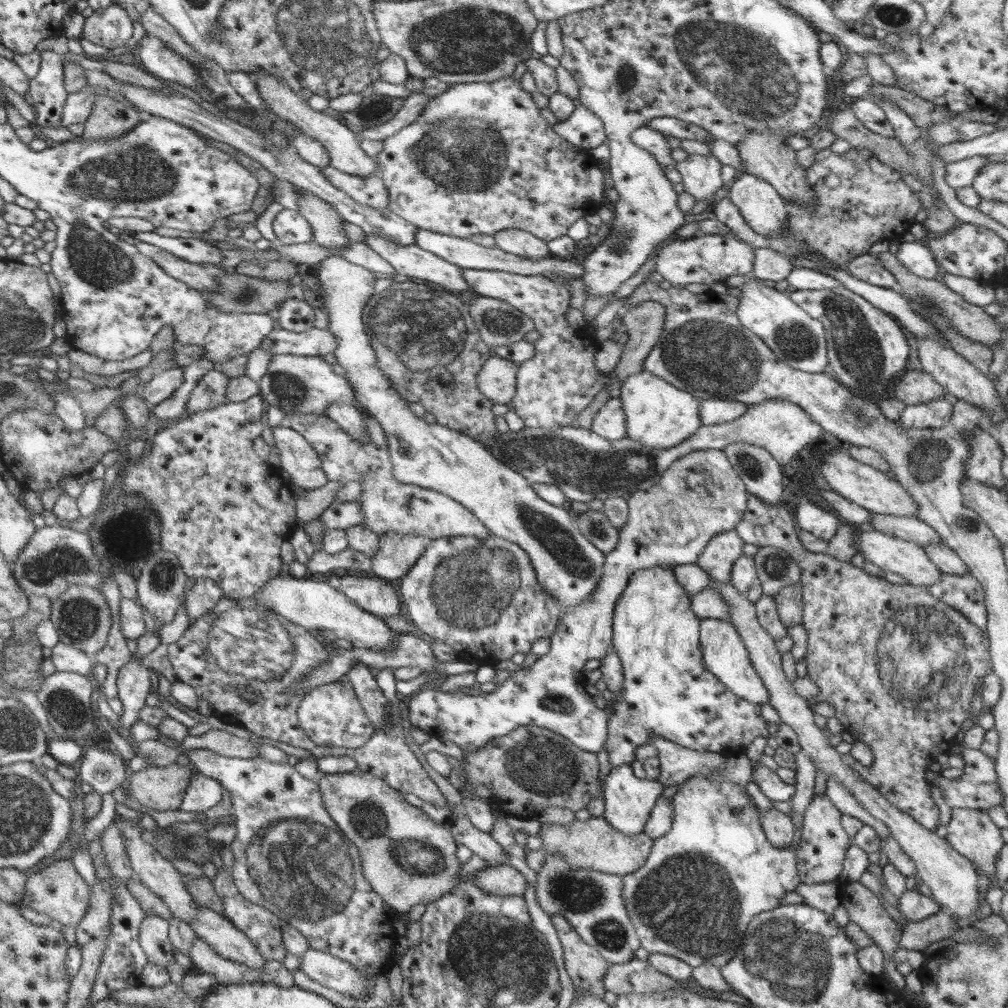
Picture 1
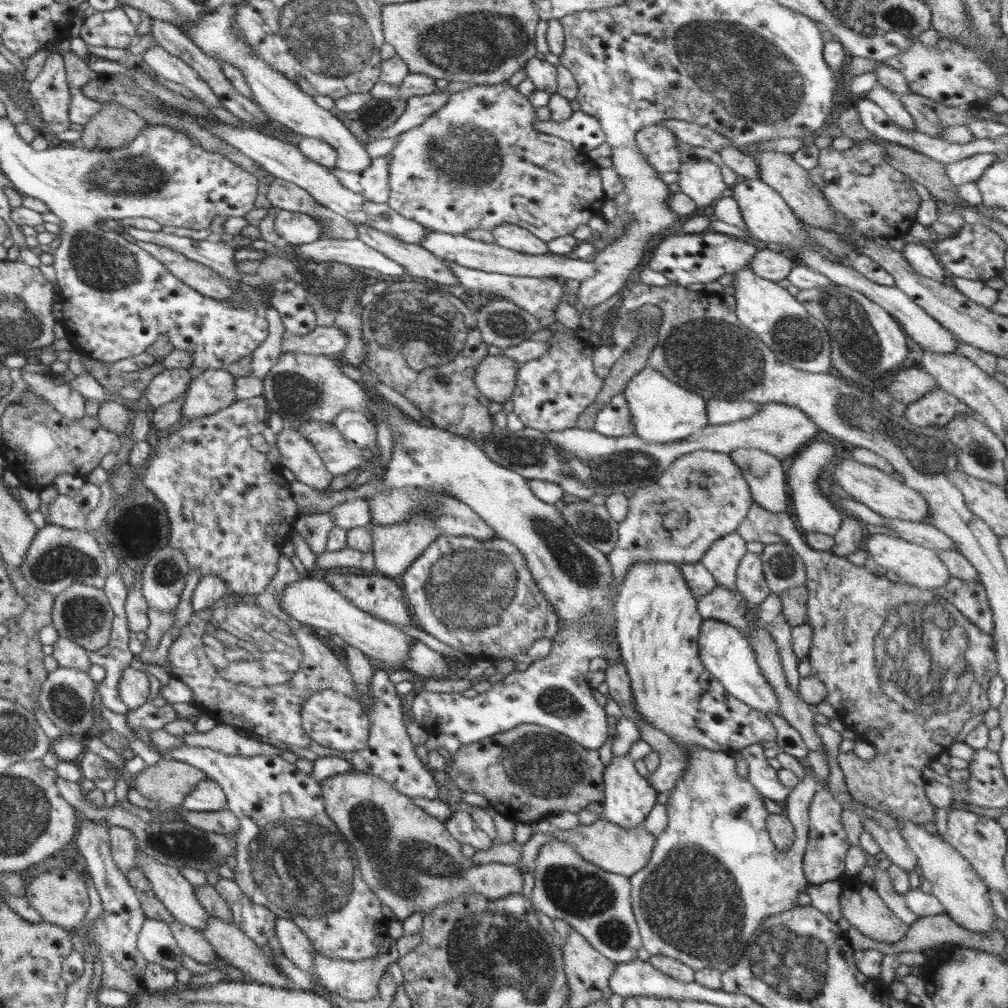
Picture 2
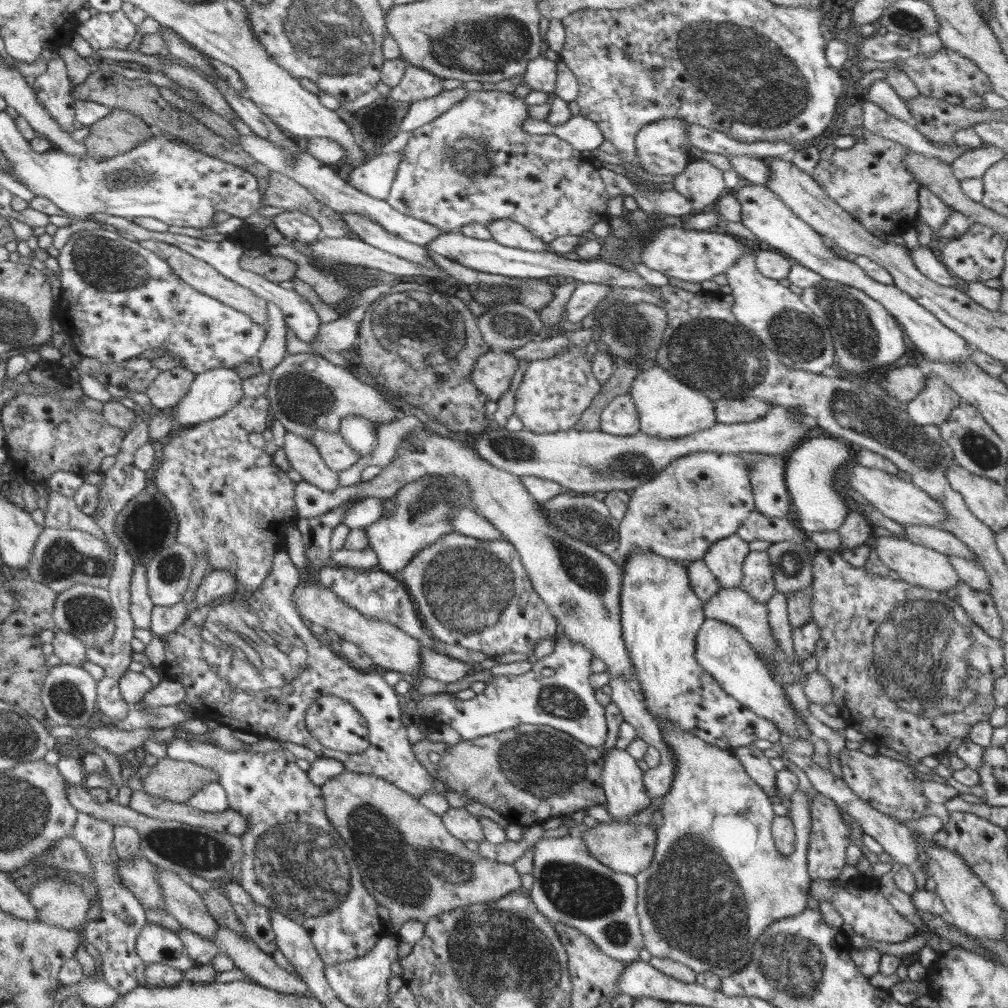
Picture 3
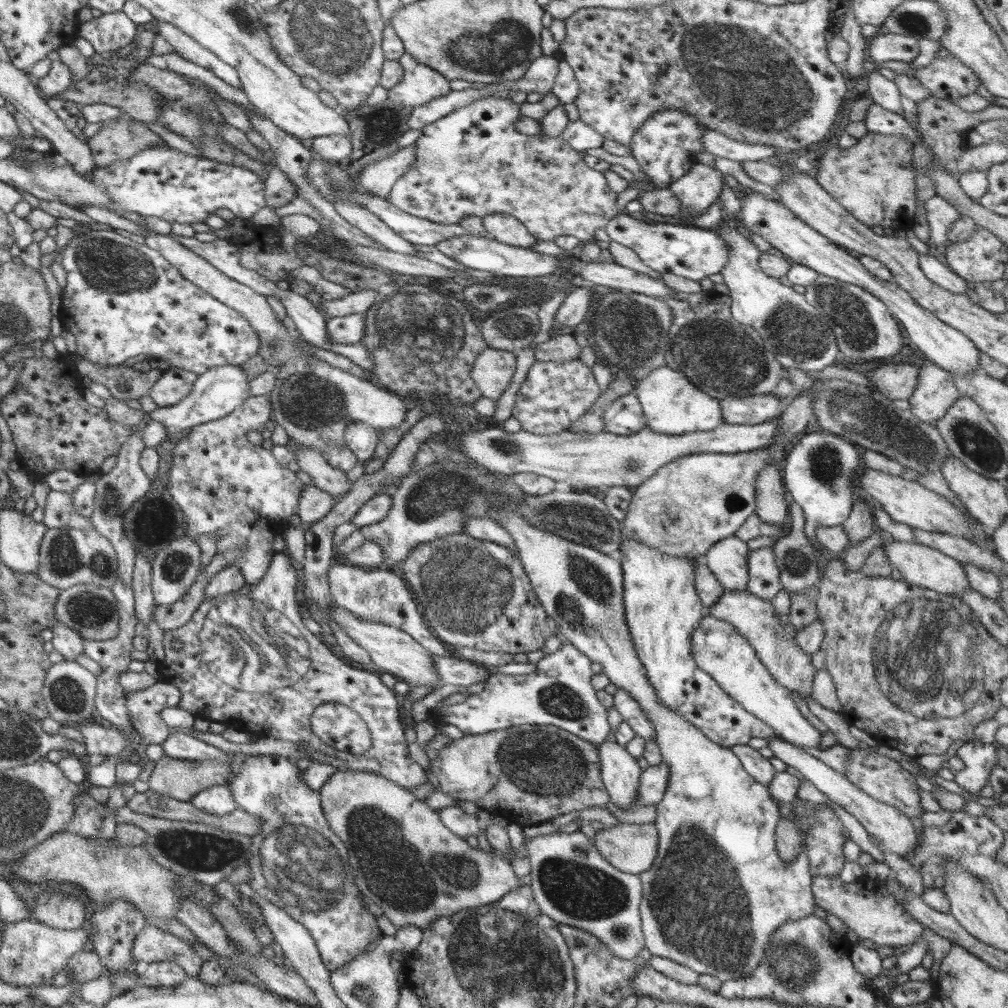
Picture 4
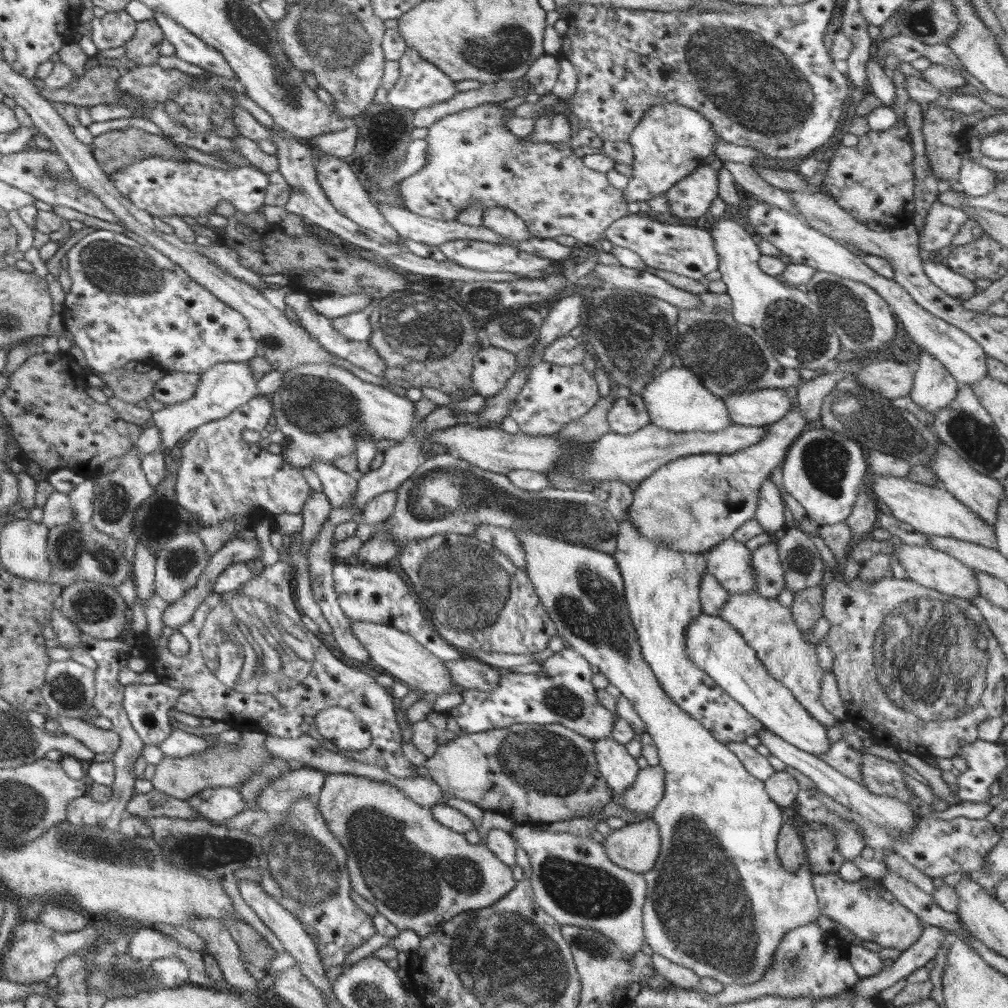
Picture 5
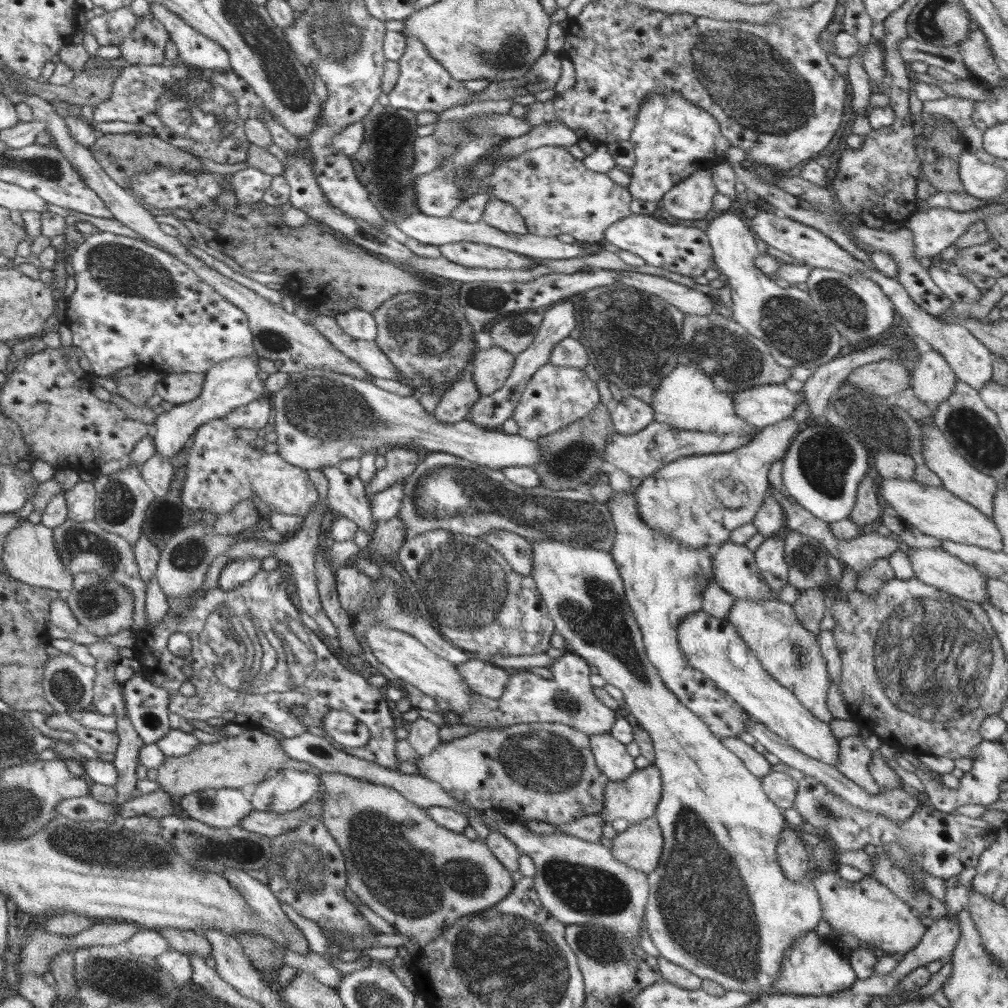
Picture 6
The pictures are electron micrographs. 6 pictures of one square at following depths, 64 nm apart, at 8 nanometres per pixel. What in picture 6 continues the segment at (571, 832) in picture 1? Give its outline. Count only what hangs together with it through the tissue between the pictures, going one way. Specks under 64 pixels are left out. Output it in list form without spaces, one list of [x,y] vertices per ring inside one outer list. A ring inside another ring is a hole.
[[[654,817],[645,818],[642,822],[630,824],[626,831],[618,832],[612,839],[612,854],[617,861],[631,866],[636,870],[648,874],[652,872],[659,863],[663,851],[663,836],[658,819]]]

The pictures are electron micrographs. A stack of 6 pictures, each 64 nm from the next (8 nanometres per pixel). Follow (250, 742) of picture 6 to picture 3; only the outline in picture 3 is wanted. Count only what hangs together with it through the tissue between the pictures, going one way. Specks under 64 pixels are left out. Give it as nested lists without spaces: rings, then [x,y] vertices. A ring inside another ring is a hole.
[[[168,756],[159,759],[145,775],[142,792],[176,803],[186,803],[208,782],[219,782],[219,774],[213,770]]]

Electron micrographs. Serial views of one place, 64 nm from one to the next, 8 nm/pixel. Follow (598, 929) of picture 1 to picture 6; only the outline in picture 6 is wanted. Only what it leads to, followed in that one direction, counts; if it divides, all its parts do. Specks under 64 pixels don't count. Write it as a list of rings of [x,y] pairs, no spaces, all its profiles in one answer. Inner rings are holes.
[[[506,821],[496,823],[490,829],[506,835],[506,838],[513,842],[522,853],[532,858],[536,866],[533,879],[539,901],[552,916],[565,925],[602,925],[603,929],[612,936],[631,945],[639,944],[642,918],[645,916],[649,895],[649,882],[646,873],[617,861],[608,847],[596,842],[586,842],[586,840],[580,840],[580,838],[566,833],[536,834],[526,829],[524,825]]]

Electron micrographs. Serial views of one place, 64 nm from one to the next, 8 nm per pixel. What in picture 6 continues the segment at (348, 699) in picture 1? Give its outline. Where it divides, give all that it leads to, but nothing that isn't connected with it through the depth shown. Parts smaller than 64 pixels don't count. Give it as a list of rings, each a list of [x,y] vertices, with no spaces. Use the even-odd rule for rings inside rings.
[[[331,710],[326,714],[322,719],[322,730],[334,743],[350,749],[366,746],[370,740],[366,724],[345,710]]]

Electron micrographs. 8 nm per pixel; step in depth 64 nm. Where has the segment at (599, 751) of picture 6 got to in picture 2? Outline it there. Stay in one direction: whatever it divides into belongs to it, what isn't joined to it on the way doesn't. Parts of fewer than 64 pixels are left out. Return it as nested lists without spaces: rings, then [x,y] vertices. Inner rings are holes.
[[[612,757],[610,764],[605,766],[603,772],[605,798],[603,801],[603,818],[613,822],[616,826],[633,829],[642,825],[648,813],[658,803],[659,794],[650,786],[648,779],[640,776],[634,766],[633,759],[624,757]]]

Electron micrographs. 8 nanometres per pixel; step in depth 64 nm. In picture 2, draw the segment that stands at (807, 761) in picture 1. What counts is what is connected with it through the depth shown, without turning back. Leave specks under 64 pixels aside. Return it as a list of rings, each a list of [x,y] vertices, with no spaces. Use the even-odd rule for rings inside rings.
[[[694,745],[684,747],[689,754],[689,765],[665,803],[668,824],[655,838],[648,864],[630,876],[631,907],[643,947],[651,956],[675,958],[695,971],[706,967],[722,973],[734,966],[747,947],[752,946],[760,923],[770,914],[792,910],[798,905],[798,896],[809,885],[803,871],[803,854],[809,833],[809,807],[820,786],[812,768],[803,766],[806,770],[804,779],[791,790],[785,807],[795,828],[795,841],[785,853],[778,852],[767,829],[769,812],[762,796],[748,779],[738,776],[732,753]],[[730,882],[734,882],[736,888],[730,888]]]

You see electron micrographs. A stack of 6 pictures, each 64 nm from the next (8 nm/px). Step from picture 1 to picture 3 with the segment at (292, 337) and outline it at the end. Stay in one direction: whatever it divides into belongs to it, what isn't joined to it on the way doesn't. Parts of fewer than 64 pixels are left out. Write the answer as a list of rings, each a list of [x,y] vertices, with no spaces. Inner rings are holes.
[[[340,315],[338,320],[319,324],[317,338],[311,343],[318,354],[324,352],[340,352],[357,348],[359,324],[350,320],[348,315]]]

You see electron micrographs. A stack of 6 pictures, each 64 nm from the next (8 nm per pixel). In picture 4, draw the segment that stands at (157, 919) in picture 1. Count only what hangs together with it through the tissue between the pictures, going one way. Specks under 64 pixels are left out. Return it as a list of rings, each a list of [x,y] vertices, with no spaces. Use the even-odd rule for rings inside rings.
[[[146,924],[132,945],[133,957],[145,966],[148,963],[170,961],[186,971],[190,978],[200,978],[203,960],[182,939]]]

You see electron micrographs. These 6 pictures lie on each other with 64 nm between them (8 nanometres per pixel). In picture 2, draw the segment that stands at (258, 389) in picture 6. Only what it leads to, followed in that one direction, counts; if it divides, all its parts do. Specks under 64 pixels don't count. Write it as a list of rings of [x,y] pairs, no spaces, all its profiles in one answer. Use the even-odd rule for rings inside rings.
[[[208,369],[195,376],[185,392],[183,420],[204,418],[237,400],[235,377],[227,369]]]

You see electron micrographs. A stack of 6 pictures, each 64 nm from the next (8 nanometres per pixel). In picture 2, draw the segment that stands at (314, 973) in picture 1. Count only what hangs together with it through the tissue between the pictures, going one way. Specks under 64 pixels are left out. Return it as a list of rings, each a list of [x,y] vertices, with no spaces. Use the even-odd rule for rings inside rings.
[[[387,937],[381,944],[381,953],[378,953],[374,958],[361,961],[332,959],[315,951],[313,971],[317,979],[324,983],[328,991],[336,992],[336,994],[348,1000],[368,1002],[368,1000],[378,996],[378,982],[380,982],[380,978],[384,976],[384,973],[387,972],[388,964],[397,962],[400,957],[396,949],[396,941],[391,937]]]

